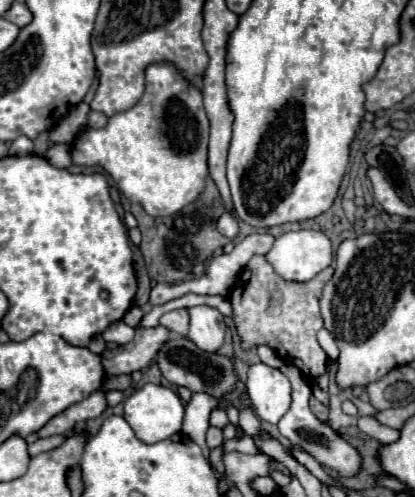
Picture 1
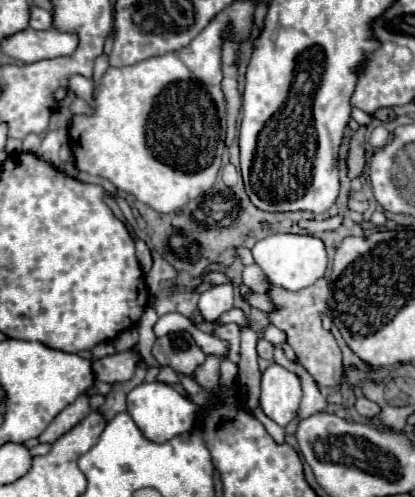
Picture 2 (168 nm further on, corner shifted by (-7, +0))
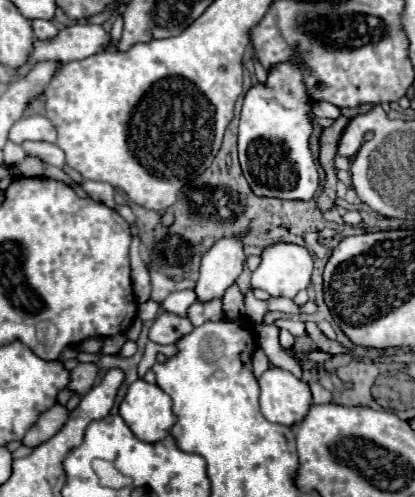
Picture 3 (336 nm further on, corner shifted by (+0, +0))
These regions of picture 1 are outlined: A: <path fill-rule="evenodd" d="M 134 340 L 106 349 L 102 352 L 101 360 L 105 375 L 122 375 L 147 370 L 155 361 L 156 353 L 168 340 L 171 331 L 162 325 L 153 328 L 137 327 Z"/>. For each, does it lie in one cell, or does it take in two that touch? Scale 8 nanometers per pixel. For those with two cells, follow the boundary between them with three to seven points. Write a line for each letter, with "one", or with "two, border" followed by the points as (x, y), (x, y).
A: one

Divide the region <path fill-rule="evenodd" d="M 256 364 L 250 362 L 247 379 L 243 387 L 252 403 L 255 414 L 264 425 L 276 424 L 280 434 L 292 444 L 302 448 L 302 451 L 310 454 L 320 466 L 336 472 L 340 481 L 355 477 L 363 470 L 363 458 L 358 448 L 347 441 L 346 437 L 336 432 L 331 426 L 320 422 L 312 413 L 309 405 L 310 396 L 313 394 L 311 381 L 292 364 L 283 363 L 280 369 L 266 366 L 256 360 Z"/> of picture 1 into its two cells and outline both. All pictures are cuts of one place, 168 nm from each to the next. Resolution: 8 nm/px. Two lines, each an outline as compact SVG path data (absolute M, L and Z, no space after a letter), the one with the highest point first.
M256 360L250 362L247 379L243 387L252 403L255 414L264 425L276 424L290 409L291 384L280 369L266 366Z
M283 363L280 372L287 376L291 384L291 405L282 419L277 422L280 434L287 438L292 444L302 448L302 451L310 454L320 466L325 469L330 469L336 472L337 478L340 481L355 477L363 470L363 458L360 455L358 448L347 441L346 437L336 432L331 426L320 422L318 418L312 413L309 405L310 396L313 394L311 388L311 381L302 374L302 372L292 364Z

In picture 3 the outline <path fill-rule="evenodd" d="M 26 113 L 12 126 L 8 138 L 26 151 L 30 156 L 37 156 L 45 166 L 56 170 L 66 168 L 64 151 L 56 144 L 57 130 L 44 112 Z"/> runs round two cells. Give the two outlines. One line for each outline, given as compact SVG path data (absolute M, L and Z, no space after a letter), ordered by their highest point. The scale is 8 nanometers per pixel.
M44 112L40 114L26 113L12 126L8 138L9 141L22 145L24 141L44 141L56 143L57 130L48 120Z
M24 141L21 147L30 156L37 156L44 162L45 166L51 166L56 170L64 170L66 168L66 159L64 151L60 149L56 143L44 141Z

